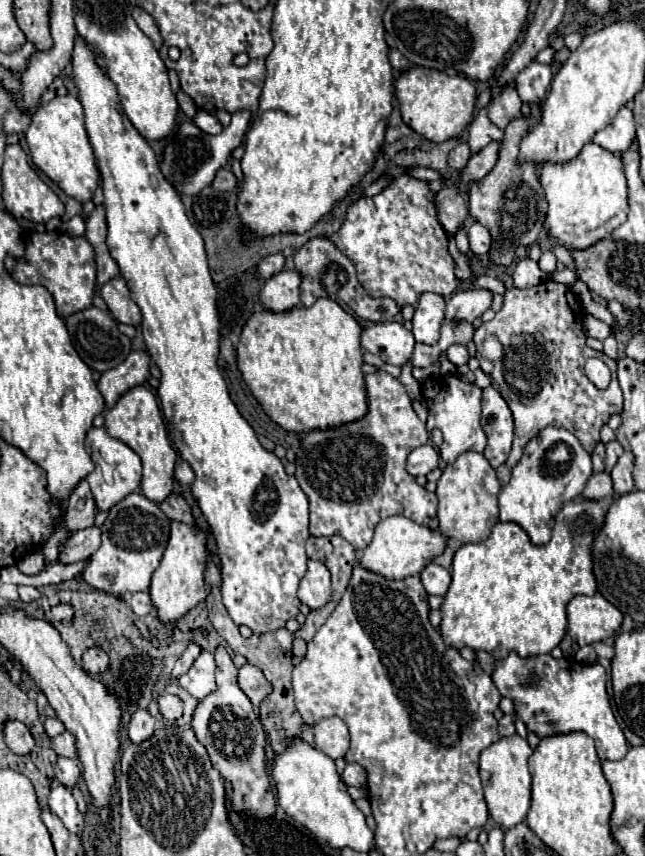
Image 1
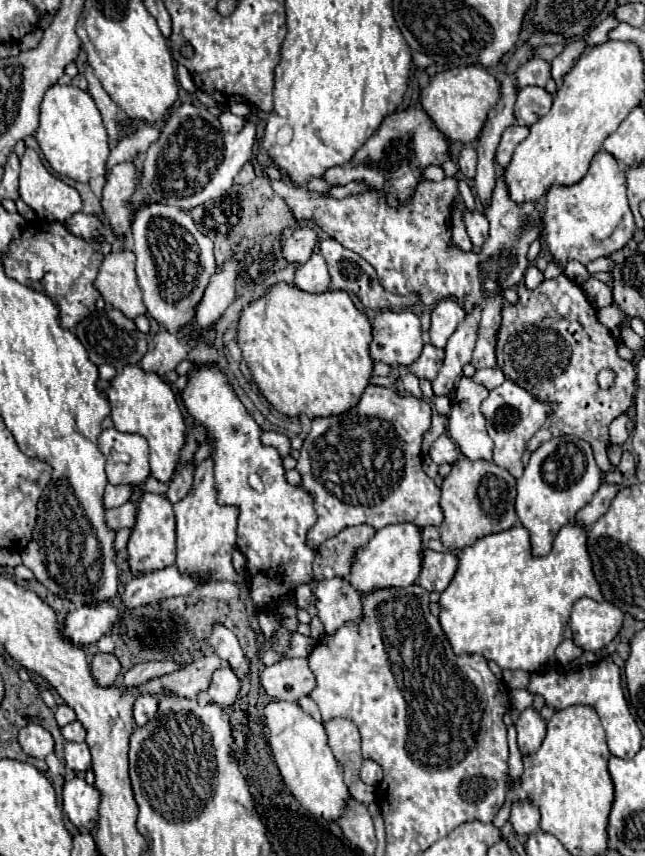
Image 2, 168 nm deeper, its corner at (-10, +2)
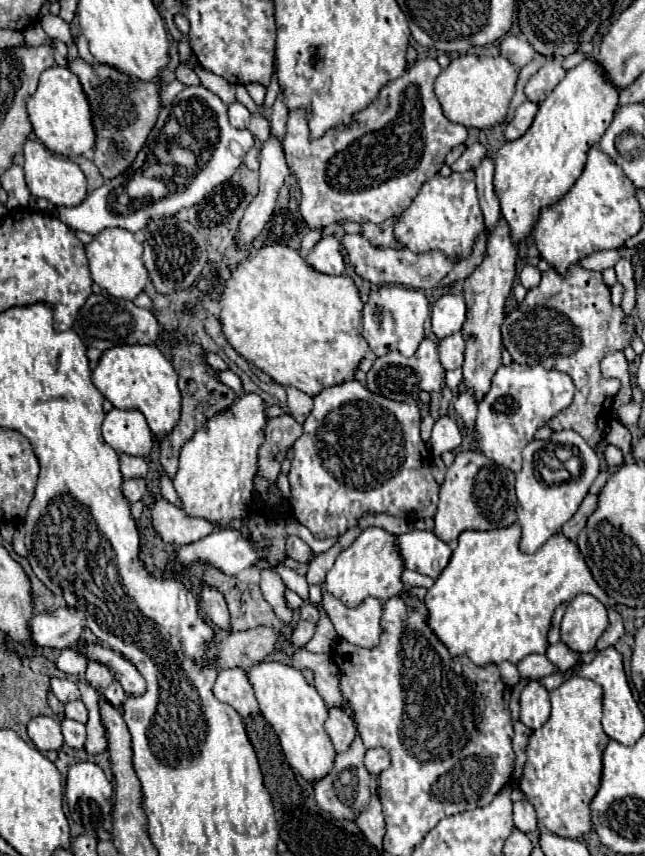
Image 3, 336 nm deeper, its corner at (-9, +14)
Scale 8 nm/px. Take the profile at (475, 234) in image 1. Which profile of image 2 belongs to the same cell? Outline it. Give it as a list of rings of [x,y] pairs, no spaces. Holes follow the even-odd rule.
[[[465,211],[465,225],[467,225],[467,233],[469,233],[473,245],[483,245],[487,241],[487,237],[489,237],[489,221],[485,219],[483,213]]]

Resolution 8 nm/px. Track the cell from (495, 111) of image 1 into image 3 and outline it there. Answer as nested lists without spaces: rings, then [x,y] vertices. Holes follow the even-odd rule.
[[[550,59],[526,83],[526,95],[528,95],[528,99],[536,101],[536,103],[542,103],[550,95],[550,91],[564,79],[564,75],[566,75],[566,69],[560,65],[560,61]]]

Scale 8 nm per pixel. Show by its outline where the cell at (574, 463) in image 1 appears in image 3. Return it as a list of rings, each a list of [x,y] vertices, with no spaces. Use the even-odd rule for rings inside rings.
[[[558,431],[558,433],[552,435],[550,441],[556,443],[556,445],[572,447],[572,449],[584,449],[584,455],[580,455],[582,471],[580,471],[578,477],[574,477],[566,483],[546,485],[544,481],[538,479],[538,475],[534,471],[534,453],[536,453],[536,449],[541,450],[541,440],[531,441],[526,445],[524,451],[522,451],[522,457],[524,457],[522,471],[516,475],[516,497],[518,497],[516,513],[518,513],[518,525],[522,527],[522,539],[520,539],[520,551],[522,553],[538,551],[554,533],[560,531],[560,527],[578,511],[582,499],[588,495],[592,481],[600,473],[600,459],[598,459],[596,451],[576,431]]]

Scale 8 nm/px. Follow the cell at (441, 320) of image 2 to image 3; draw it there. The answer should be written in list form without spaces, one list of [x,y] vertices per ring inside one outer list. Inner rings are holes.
[[[446,293],[432,305],[432,333],[444,339],[462,329],[466,319],[466,305],[460,295]]]

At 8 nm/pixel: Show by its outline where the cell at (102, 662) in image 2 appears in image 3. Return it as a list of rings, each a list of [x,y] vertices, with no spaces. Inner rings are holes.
[[[88,661],[86,681],[88,681],[92,687],[96,687],[98,691],[104,691],[104,689],[114,681],[114,677],[112,677],[112,673],[108,671],[106,665],[102,665],[102,663],[98,663],[98,661]]]

